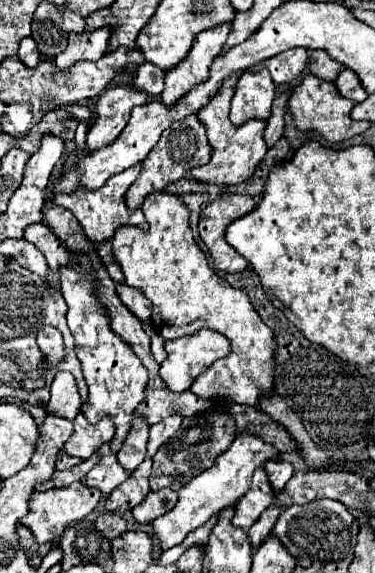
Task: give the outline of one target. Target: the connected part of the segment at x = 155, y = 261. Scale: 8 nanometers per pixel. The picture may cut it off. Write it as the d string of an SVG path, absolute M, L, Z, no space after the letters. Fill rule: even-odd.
M149 195L143 203L149 231L137 227L121 227L113 237L113 255L121 265L125 283L139 289L151 303L151 325L163 339L195 335L201 329L221 333L231 343L231 353L215 361L201 377L195 379L191 391L199 397L225 397L233 403L259 405L261 395L273 391L275 337L261 321L245 291L231 287L207 263L207 257L195 243L189 227L189 209L173 195Z

